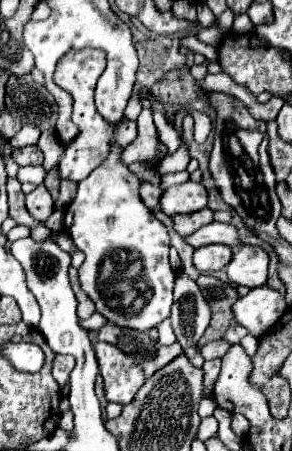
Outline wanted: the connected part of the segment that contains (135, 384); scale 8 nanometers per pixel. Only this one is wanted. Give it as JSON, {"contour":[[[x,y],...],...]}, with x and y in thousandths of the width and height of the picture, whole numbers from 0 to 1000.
{"contour":[[[332,758],[325,785],[360,851],[360,882],[421,900],[442,896],[497,847],[483,812],[469,812],[442,785],[366,758]]]}

